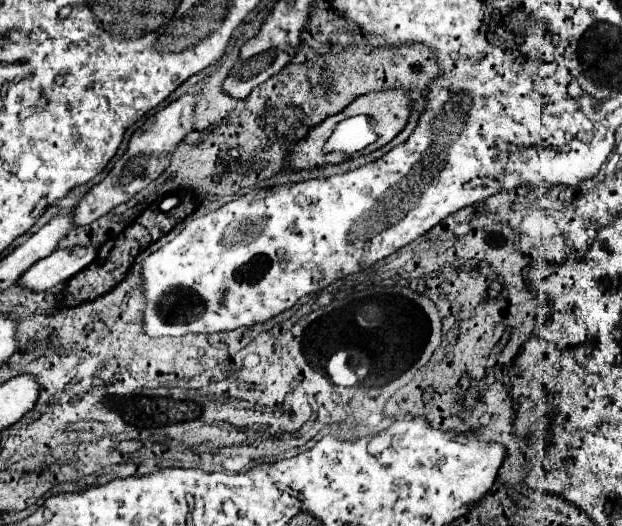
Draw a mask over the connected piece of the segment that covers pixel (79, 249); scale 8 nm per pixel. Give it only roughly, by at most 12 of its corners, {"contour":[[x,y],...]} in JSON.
{"contour":[[97,246],[55,250],[17,282],[45,292],[97,258]]}

